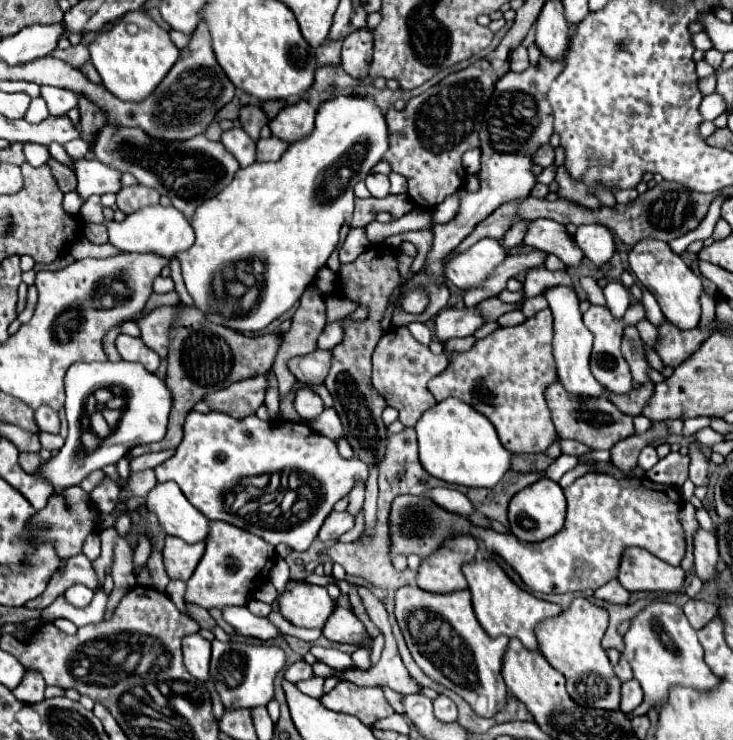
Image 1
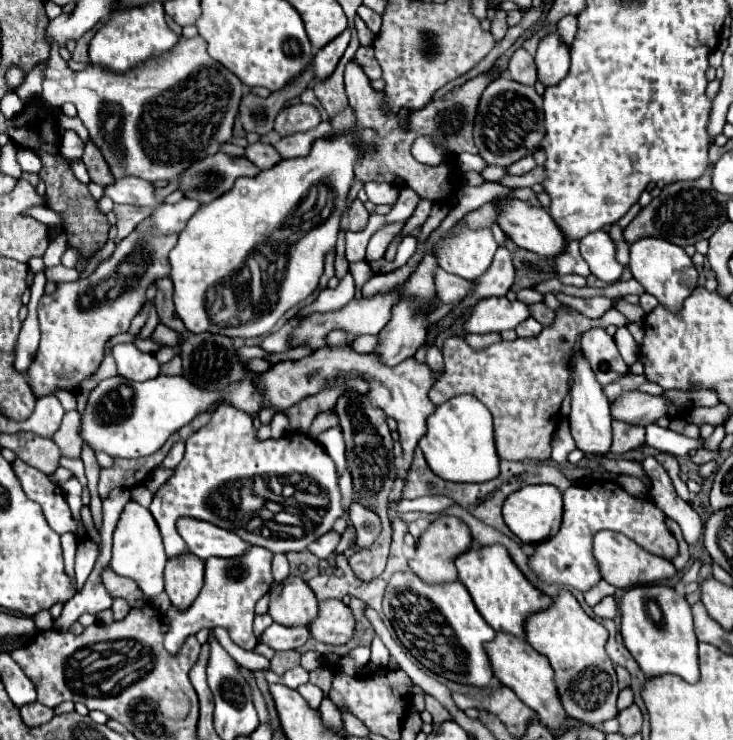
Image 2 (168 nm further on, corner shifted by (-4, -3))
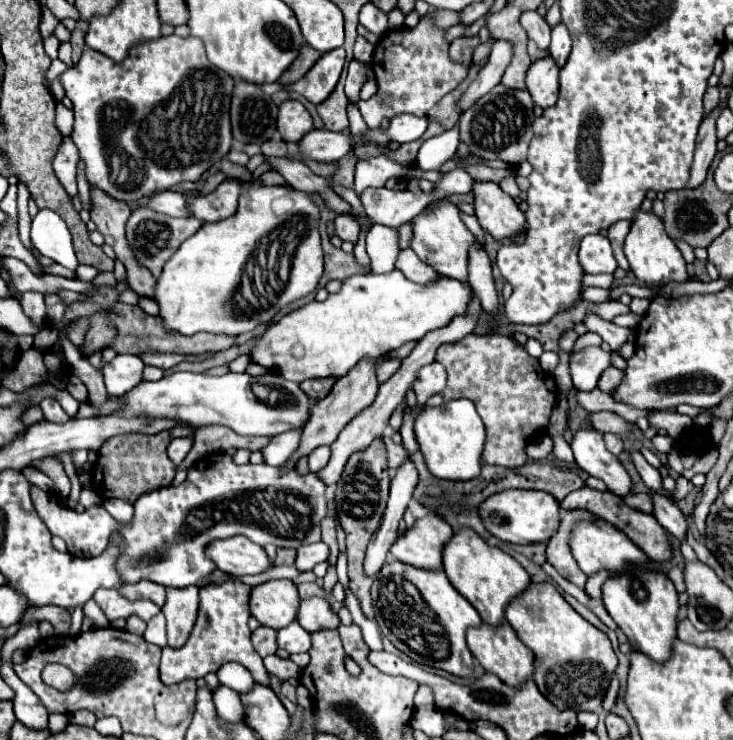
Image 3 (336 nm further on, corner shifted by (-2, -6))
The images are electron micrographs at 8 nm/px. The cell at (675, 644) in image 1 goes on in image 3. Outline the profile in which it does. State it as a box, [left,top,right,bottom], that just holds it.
[603,569,679,663]

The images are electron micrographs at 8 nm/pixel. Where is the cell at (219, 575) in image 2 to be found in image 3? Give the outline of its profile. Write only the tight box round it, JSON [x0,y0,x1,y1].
[161,579,269,685]

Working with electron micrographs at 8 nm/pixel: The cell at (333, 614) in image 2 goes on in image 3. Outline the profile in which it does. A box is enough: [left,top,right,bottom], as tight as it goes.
[297,597,341,633]

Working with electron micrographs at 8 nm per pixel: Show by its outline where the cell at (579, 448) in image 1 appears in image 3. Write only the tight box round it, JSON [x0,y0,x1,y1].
[649,491,687,539]

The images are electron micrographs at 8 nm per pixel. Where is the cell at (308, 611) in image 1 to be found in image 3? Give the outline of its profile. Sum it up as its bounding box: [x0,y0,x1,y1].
[251,579,301,629]

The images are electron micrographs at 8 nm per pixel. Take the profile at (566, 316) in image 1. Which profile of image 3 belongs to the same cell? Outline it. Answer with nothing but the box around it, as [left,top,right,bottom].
[571,425,631,495]

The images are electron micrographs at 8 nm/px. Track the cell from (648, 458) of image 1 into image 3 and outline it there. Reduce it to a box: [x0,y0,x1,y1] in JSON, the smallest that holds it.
[633,451,663,491]

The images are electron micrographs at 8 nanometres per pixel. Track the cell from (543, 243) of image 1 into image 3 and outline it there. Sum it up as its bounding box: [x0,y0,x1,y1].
[473,183,527,239]

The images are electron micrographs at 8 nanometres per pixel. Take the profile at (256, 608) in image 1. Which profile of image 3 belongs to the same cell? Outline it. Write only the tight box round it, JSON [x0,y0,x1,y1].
[253,627,277,657]

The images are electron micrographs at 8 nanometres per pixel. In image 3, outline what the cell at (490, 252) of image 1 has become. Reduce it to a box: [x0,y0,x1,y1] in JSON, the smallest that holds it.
[411,203,483,283]

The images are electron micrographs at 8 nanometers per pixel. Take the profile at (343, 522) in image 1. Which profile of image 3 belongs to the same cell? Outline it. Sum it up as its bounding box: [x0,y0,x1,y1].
[295,541,329,571]

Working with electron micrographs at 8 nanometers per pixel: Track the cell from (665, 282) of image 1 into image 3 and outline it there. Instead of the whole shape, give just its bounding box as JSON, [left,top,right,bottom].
[625,211,689,287]

